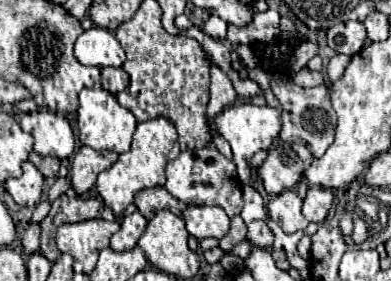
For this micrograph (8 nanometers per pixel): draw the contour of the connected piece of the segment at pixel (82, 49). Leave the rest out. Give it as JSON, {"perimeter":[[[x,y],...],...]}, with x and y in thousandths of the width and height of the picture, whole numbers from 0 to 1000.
{"perimeter":[[[233,93],[197,135],[192,206],[217,235],[304,242],[320,221],[320,185],[279,107],[258,93]]]}

